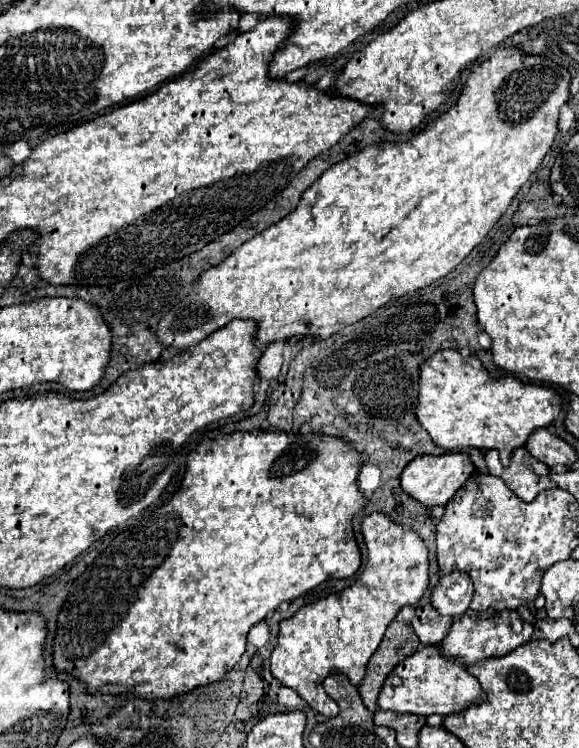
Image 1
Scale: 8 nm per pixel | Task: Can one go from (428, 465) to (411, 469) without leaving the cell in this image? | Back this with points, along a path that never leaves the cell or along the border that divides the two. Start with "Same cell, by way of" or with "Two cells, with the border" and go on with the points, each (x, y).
Same cell, by way of (419, 467)

